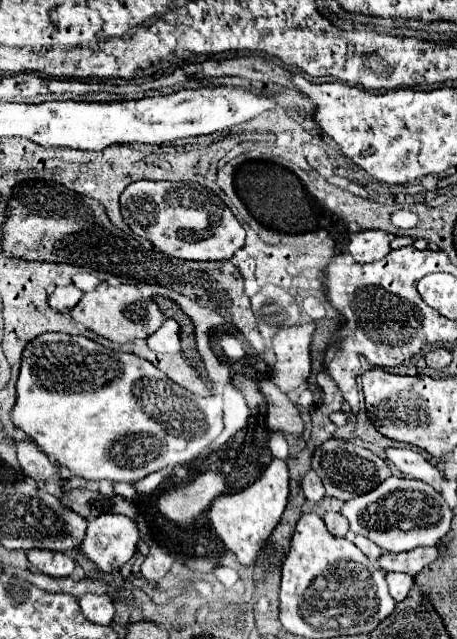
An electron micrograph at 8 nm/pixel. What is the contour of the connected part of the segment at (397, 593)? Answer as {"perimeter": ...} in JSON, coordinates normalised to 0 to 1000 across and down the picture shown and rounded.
{"perimeter":[[[842,897],[847,915],[851,915],[851,928],[867,942],[877,942],[893,931],[893,926],[904,915],[906,906],[888,897]]]}

